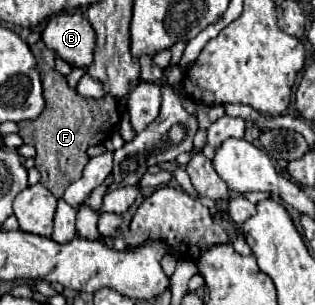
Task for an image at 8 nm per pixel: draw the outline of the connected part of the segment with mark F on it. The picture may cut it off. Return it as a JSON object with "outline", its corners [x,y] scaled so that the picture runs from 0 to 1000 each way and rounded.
{"outline":[[[130,131],[111,151],[98,151],[98,170],[117,197],[124,249],[137,269],[143,361],[124,387],[111,387],[98,400],[67,400],[60,439],[79,472],[111,479],[111,492],[117,492],[111,551],[149,584],[143,610],[162,623],[162,636],[194,649],[200,630],[257,584],[257,564],[283,525],[276,485],[302,479],[352,446],[365,407],[378,400],[378,361],[371,361],[371,341],[359,328],[346,328],[340,315],[314,321],[314,328],[270,321],[276,348],[263,348],[263,315],[251,315],[238,289],[219,289],[200,243],[168,230],[175,177]]]}

